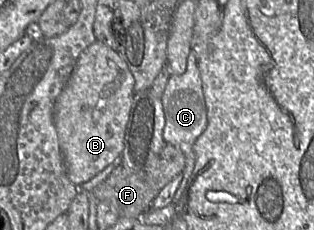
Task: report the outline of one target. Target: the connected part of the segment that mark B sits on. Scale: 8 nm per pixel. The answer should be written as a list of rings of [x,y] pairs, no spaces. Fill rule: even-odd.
[[[99,41],[89,45],[78,56],[53,107],[60,151],[66,175],[72,184],[81,186],[119,160],[135,93],[134,82],[132,73],[118,53]]]

